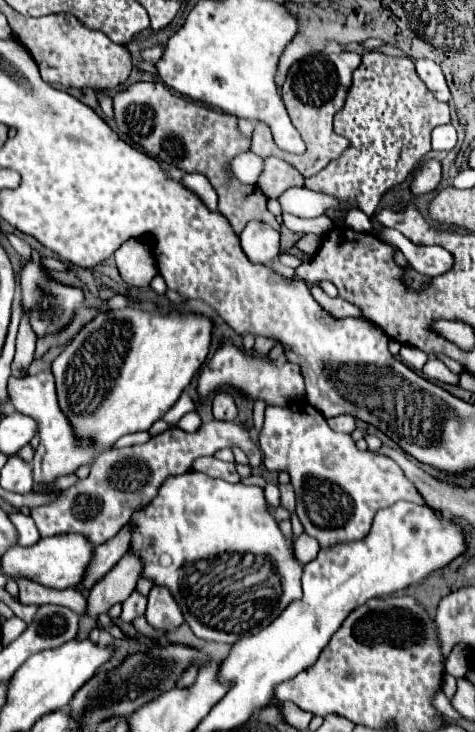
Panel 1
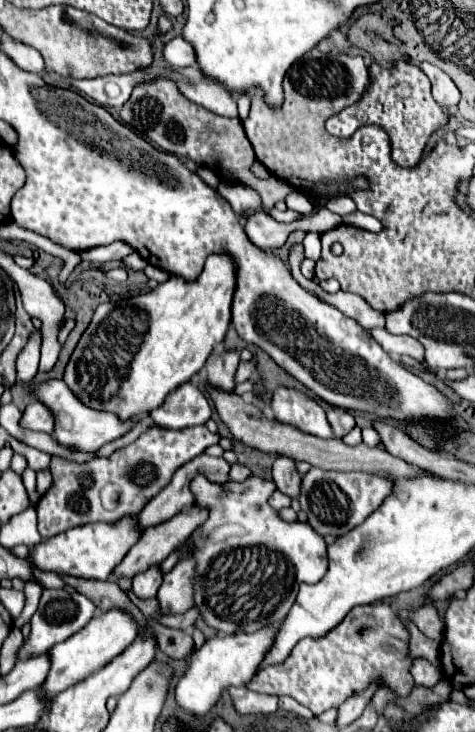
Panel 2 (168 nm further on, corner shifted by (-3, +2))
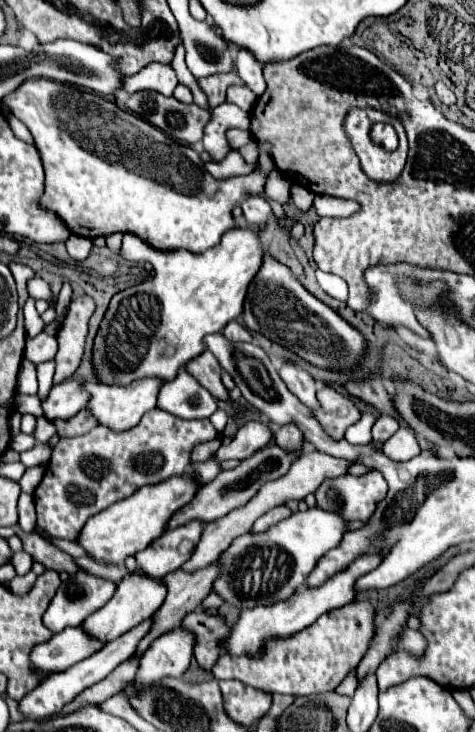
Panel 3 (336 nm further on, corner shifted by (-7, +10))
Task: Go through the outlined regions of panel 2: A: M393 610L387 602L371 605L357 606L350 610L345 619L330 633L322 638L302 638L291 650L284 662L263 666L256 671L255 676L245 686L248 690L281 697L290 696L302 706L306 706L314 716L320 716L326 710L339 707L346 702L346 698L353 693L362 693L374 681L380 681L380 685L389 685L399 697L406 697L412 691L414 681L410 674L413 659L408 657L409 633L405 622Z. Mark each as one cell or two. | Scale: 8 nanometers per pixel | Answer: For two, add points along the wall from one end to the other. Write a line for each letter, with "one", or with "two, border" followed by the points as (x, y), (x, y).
A: one

